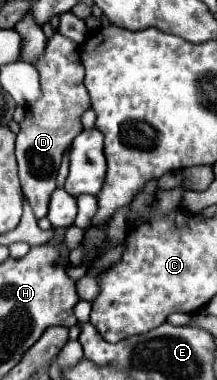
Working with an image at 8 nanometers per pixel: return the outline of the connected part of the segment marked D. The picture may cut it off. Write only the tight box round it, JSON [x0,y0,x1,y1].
[17,32,91,218]

